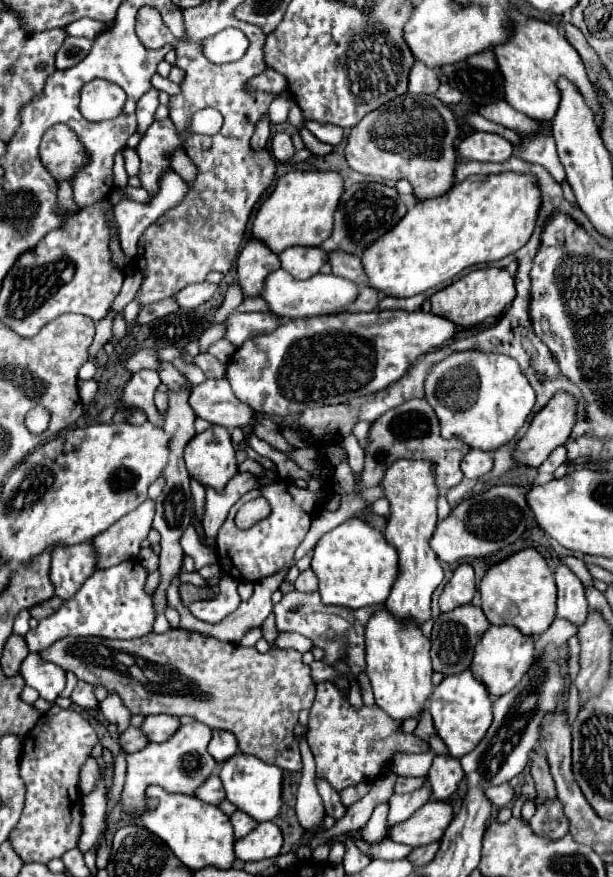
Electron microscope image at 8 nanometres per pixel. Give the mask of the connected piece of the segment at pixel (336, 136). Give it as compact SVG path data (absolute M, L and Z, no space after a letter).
M303 120L303 126L315 136L315 138L319 138L321 142L325 142L325 144L331 144L331 146L337 146L339 142L341 142L341 138L343 138L343 130L339 128L339 126L331 126L331 124L319 124L319 122L307 122L307 120Z

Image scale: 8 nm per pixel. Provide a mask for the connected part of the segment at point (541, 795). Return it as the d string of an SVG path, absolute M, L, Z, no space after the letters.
M537 748L533 750L533 756L531 758L531 776L535 780L535 786L537 786L537 800L535 804L541 804L545 802L547 798L555 798L557 792L555 792L555 782L553 782L553 776L549 772L549 764L547 764L547 758L543 754L537 752Z

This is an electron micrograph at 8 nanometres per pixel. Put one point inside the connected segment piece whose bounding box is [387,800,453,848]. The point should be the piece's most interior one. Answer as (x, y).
(428, 824)

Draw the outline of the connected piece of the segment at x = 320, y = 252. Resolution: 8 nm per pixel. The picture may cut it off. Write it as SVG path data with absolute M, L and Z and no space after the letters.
M293 246L279 254L281 268L287 270L295 278L311 278L319 272L319 268L327 262L327 252L323 248L307 248L307 246Z

